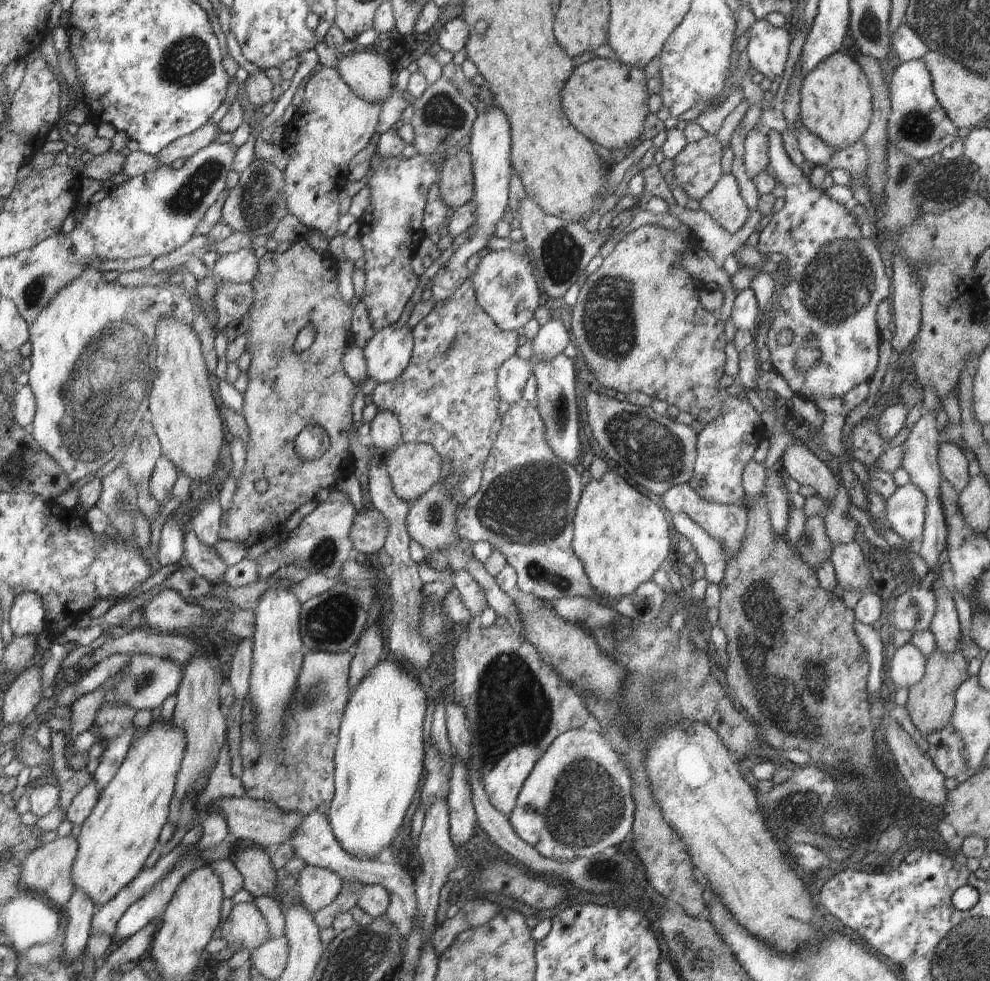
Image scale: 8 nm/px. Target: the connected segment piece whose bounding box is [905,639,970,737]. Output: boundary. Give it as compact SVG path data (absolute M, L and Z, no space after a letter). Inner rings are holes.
M961 639L952 656L946 656L936 648L934 654L927 658L924 678L909 688L909 697L905 707L908 710L910 720L925 737L936 730L942 730L946 724L951 724L955 709L956 690L970 676L968 674L969 662L962 654L962 645Z

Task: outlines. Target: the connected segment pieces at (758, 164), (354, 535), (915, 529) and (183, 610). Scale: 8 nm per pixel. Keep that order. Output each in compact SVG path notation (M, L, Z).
M761 123L746 134L743 164L748 176L753 180L760 172L766 171L769 165L769 141L767 131Z
M376 509L356 513L350 529L352 546L364 554L374 554L383 550L388 536L388 526L388 518Z
M912 482L897 487L896 492L885 500L886 518L890 526L906 528L899 535L911 547L922 539L926 503L926 496Z
M163 587L146 604L142 618L148 627L167 634L182 628L205 627L208 624L208 611L200 605L189 604L176 590Z

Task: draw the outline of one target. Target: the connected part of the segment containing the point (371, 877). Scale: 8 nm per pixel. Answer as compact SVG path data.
M311 812L306 815L300 828L294 832L294 838L290 843L294 846L294 855L298 856L300 860L308 865L334 870L343 882L362 882L364 885L378 884L386 888L390 894L398 894L403 902L403 910L411 918L414 926L416 916L418 916L418 906L413 888L414 880L410 874L396 862L392 864L387 859L362 859L348 854L334 836L327 815L322 814L322 812Z

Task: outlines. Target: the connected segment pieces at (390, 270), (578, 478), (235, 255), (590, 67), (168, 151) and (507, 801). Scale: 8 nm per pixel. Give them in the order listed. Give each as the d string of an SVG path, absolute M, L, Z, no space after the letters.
M416 155L411 158L388 157L386 160L378 160L374 156L371 159L372 176L368 178L370 188L370 204L357 222L359 224L360 244L364 248L364 272L366 288L360 297L366 304L372 328L375 331L392 326L400 320L402 310L409 302L410 297L417 287L417 276L412 270L412 257L426 234L422 228L424 209L427 203L427 196L432 184L439 184L441 172L438 172L436 164L428 160L424 155Z
M520 399L516 404L511 405L510 409L501 417L501 429L494 441L494 446L488 454L488 458L483 468L483 475L478 488L478 492L462 505L460 512L457 515L457 526L458 536L464 540L470 540L472 542L488 541L490 545L498 552L501 552L510 564L517 572L517 586L515 589L516 593L534 594L544 601L552 602L552 600L558 600L560 598L588 598L588 600L594 600L594 602L600 603L601 599L594 588L592 588L589 578L584 572L584 567L580 559L574 554L572 550L573 541L573 518L576 512L578 503L580 502L580 496L582 496L582 475L580 468L571 464L566 464L564 460L560 460L546 442L544 438L544 422L540 418L537 407L534 403L525 399Z
M252 249L224 253L212 269L216 281L251 283L258 274L258 259Z
M594 58L578 68L574 68L572 76L562 88L562 110L572 126L581 132L592 143L600 144L608 150L630 151L636 142L640 140L644 130L644 120L648 116L647 78L642 68L626 66L617 59Z
M205 124L194 132L178 138L161 150L157 155L158 167L171 166L174 160L186 160L199 150L206 148L220 136L222 132L216 124Z
M498 617L493 625L487 628L462 631L453 648L453 666L456 694L454 702L466 710L464 714L468 718L468 730L472 734L470 768L480 774L482 786L492 806L507 815L516 808L524 781L552 741L564 732L582 728L590 712L584 699L572 689L573 685L562 680L554 669L540 658L536 648L516 630L512 630L512 626L504 618Z

